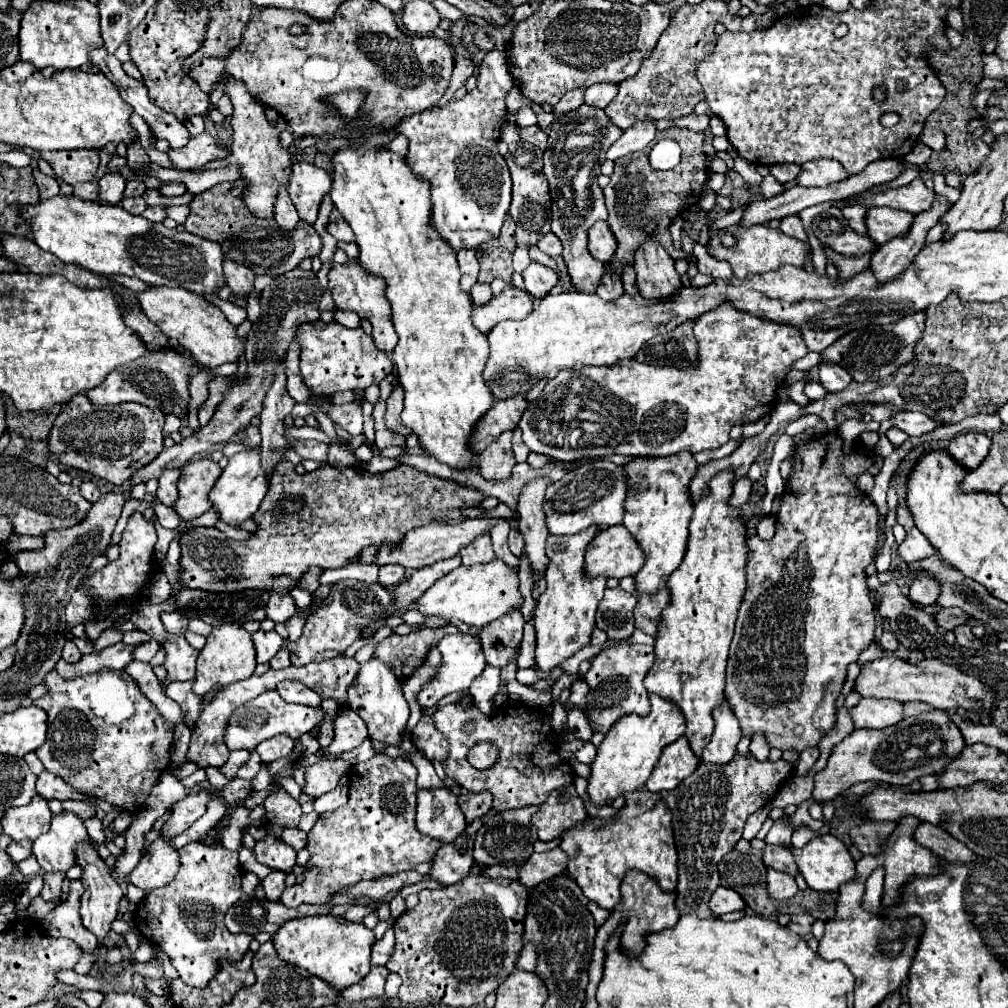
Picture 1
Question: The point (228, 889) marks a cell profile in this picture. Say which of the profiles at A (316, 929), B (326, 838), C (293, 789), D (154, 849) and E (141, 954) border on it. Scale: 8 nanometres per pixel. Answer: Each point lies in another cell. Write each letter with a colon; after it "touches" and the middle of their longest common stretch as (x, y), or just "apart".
A: apart
B: apart
C: apart
D: touches (173, 877)
E: touches (147, 939)

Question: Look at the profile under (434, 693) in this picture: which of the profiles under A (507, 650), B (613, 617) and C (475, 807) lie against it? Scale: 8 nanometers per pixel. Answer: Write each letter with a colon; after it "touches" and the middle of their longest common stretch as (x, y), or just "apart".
A: touches (481, 647)
B: apart
C: apart

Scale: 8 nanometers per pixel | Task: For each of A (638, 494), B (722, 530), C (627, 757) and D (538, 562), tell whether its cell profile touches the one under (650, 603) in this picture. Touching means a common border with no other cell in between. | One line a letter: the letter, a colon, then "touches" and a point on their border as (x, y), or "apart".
A: touches (652, 593)
B: touches (661, 610)
C: apart
D: apart

